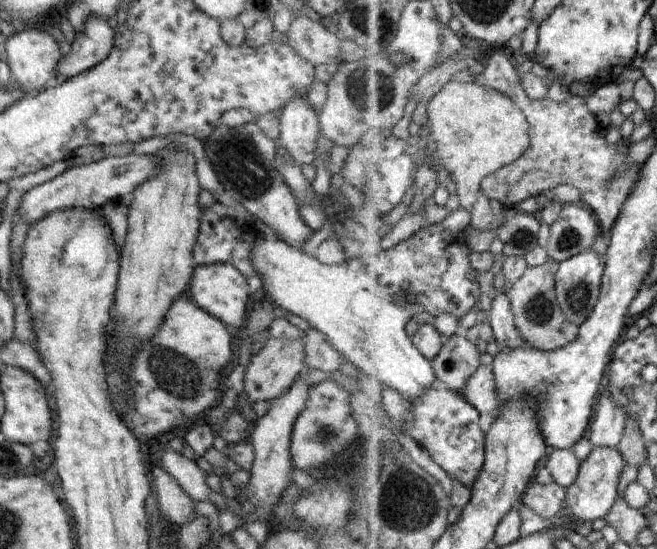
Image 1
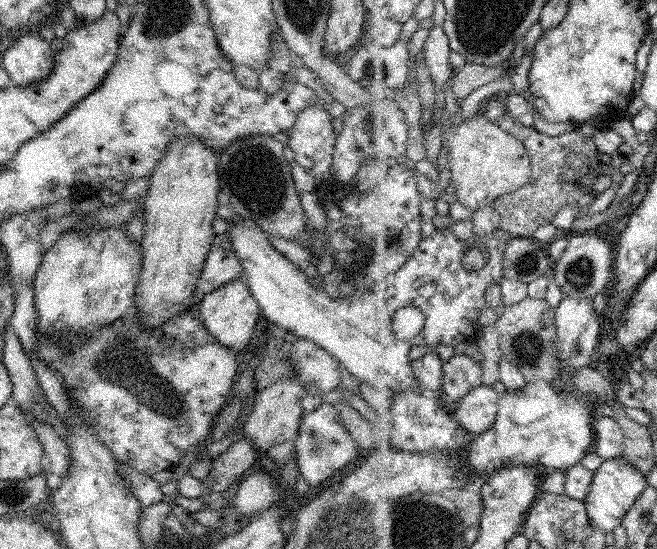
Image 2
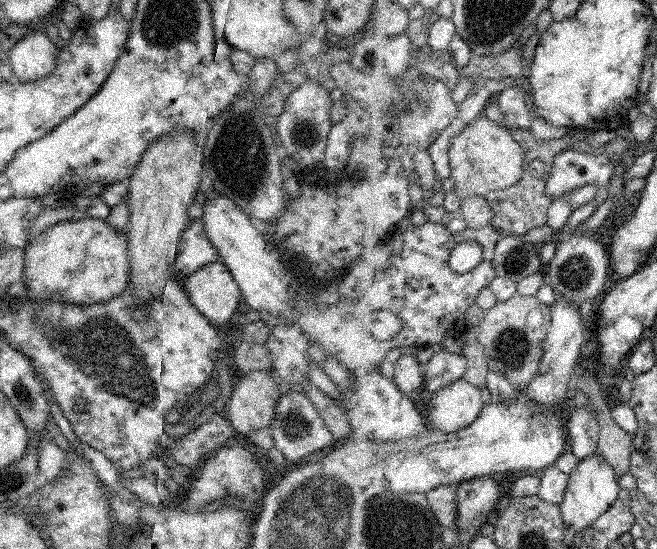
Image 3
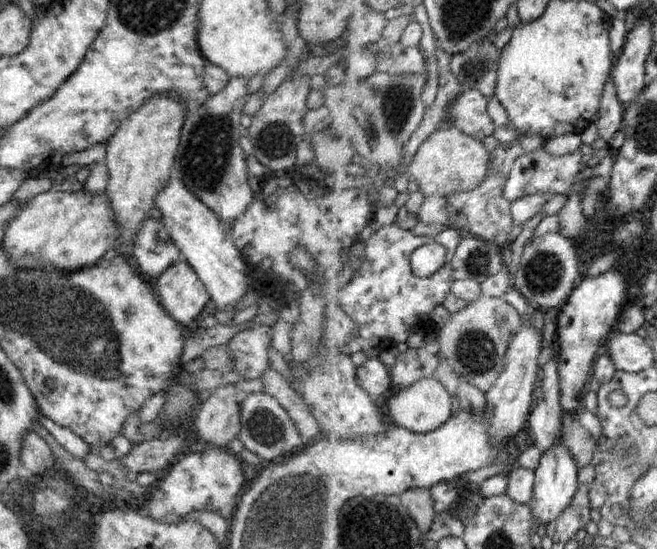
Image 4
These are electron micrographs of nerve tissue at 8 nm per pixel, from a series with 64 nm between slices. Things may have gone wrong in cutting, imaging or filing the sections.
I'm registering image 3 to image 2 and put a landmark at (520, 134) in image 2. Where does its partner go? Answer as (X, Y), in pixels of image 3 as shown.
(519, 132)

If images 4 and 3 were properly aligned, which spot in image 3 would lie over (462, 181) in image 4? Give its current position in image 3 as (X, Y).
(500, 177)

